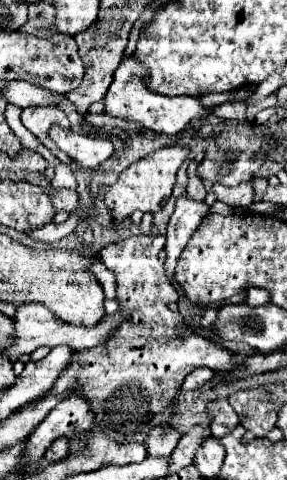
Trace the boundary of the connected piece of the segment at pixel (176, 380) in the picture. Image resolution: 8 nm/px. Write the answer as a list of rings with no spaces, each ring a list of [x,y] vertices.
[[[132,235],[100,251],[100,261],[116,275],[118,301],[122,311],[126,311],[126,319],[122,319],[122,327],[104,345],[76,351],[66,371],[62,371],[50,389],[86,395],[94,411],[94,425],[100,431],[124,435],[140,423],[148,423],[156,413],[168,409],[184,377],[198,367],[210,367],[212,371],[232,371],[236,367],[234,355],[228,349],[208,337],[185,330],[183,316],[168,309],[166,301],[176,301],[174,298],[179,295],[168,283],[164,265],[158,259],[164,245],[164,235]]]

